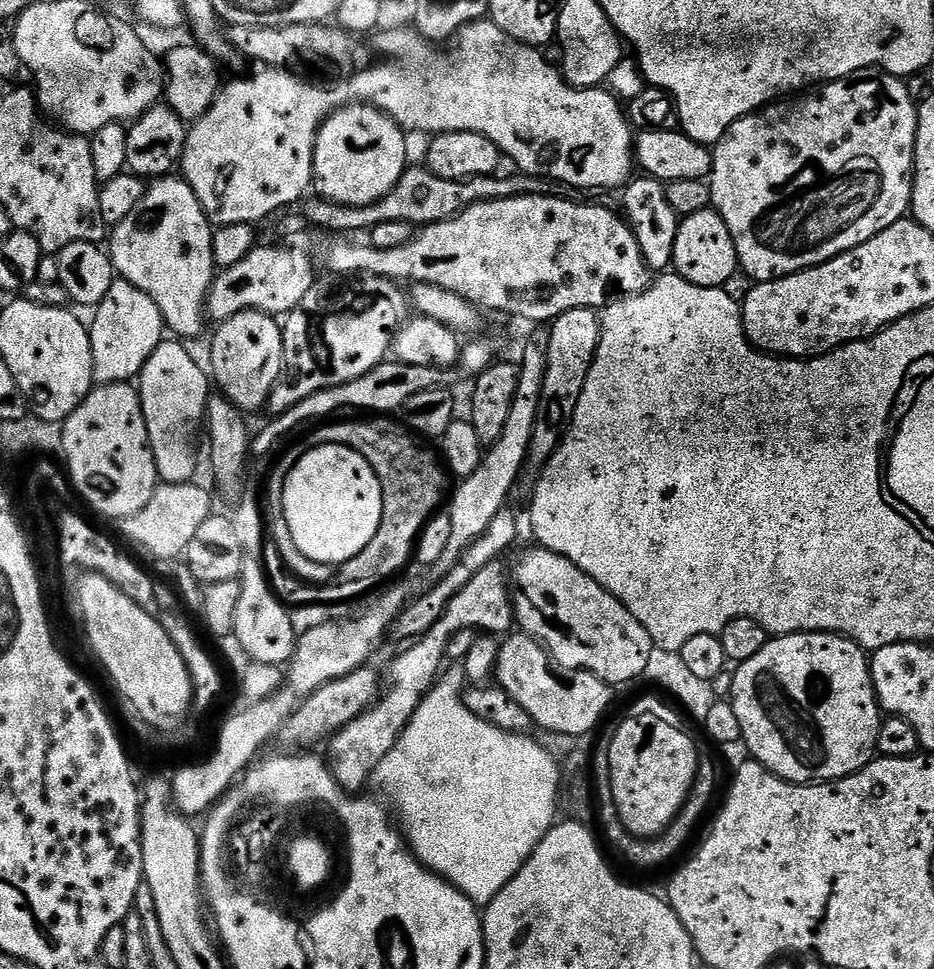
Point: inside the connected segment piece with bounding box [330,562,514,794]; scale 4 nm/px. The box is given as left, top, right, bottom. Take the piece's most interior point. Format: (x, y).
(485, 604)

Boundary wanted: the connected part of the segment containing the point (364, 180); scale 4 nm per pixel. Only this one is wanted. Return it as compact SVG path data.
M359 102L341 106L328 117L320 126L320 133L316 136L314 146L314 188L323 199L347 207L366 207L378 202L390 194L399 184L404 171L409 167L408 144L404 141L405 129L395 124L384 112L379 112L370 104Z

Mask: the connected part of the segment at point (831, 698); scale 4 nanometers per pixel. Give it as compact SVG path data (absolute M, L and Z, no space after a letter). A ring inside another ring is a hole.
M795 632L789 636L777 636L769 639L766 646L762 646L762 650L758 650L758 654L754 654L754 658L750 658L746 663L739 665L735 669L736 677L734 678L734 690L730 697L730 703L734 714L738 714L738 726L742 726L742 744L743 747L748 747L748 752L755 763L760 764L763 768L774 773L780 780L789 780L792 784L810 784L813 782L831 782L834 780L841 780L843 776L853 776L855 772L861 772L866 765L872 763L874 757L877 755L876 743L878 742L878 730L882 723L882 709L880 703L876 701L876 691L874 690L874 682L872 681L872 666L870 663L870 656L865 649L861 648L859 644L855 644L850 638L839 636L836 632Z

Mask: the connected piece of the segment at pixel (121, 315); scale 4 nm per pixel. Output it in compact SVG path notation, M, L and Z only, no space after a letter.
M119 278L113 279L110 290L106 290L106 298L97 304L94 309L96 321L90 324L92 333L92 375L97 385L122 384L132 382L139 377L141 370L146 366L150 354L165 339L166 325L156 303L147 296L138 286Z

